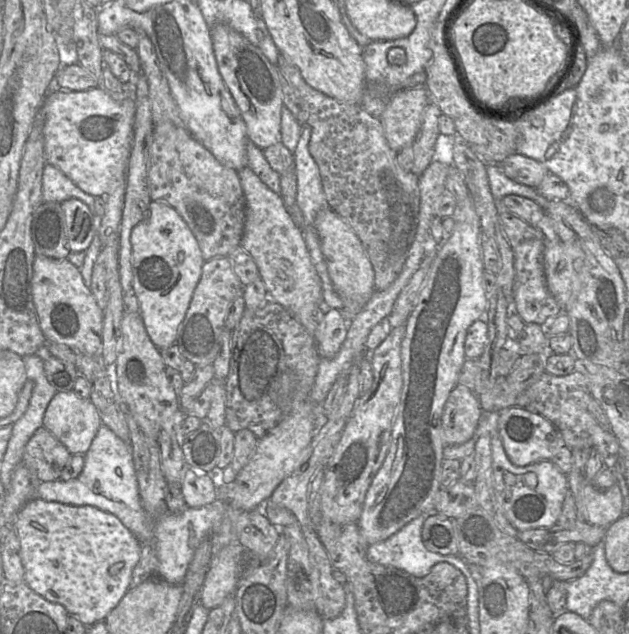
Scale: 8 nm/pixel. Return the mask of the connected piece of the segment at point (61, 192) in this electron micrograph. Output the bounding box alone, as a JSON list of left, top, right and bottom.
[42,163,97,217]

